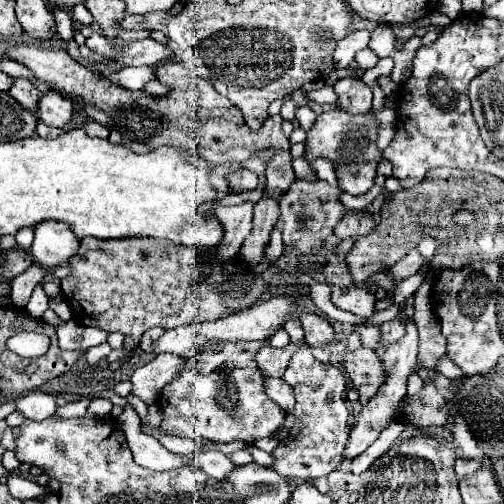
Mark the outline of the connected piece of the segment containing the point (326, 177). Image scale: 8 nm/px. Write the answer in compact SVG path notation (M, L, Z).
M310 161L310 165L314 167L314 171L318 173L318 177L322 181L326 181L332 187L338 187L338 179L334 177L334 165L328 161Z

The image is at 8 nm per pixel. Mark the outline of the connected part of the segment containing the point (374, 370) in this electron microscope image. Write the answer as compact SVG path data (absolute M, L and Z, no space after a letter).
M362 347L356 353L344 351L344 369L352 385L360 391L360 403L366 405L386 381L386 369L374 349Z

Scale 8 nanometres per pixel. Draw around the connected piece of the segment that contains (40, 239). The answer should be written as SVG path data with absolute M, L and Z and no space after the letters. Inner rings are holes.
M44 221L36 225L36 237L30 253L36 263L40 263L46 269L52 269L76 255L78 247L80 241L66 223Z

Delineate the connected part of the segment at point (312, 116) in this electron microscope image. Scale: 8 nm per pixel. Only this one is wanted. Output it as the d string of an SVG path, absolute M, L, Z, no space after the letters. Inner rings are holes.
M300 107L298 109L298 123L304 131L308 131L316 121L316 113L310 109L310 107Z

